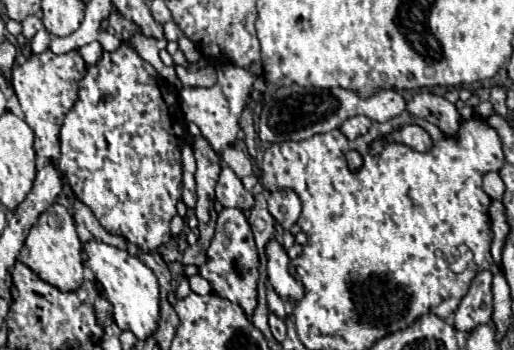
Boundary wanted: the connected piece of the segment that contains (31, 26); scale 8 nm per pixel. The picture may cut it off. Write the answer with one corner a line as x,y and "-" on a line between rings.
30,16
30,18
26,18
24,22
22,22
22,34
24,34
24,38
26,40
30,40
40,28
42,28
42,20
40,18
36,18
36,16

